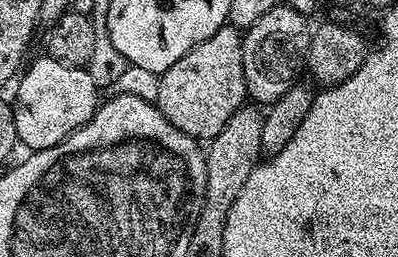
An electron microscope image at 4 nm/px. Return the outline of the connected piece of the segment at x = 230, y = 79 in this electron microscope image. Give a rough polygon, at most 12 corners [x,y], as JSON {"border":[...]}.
{"border":[[216,29],[157,76],[158,112],[215,139],[247,102],[243,32]]}

